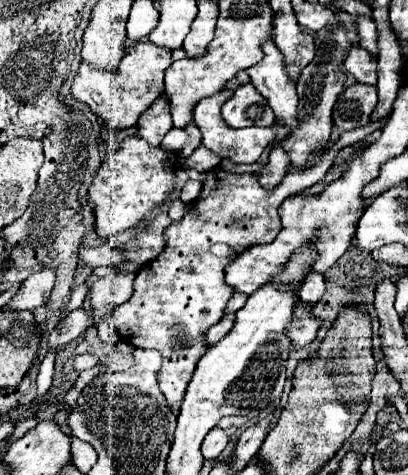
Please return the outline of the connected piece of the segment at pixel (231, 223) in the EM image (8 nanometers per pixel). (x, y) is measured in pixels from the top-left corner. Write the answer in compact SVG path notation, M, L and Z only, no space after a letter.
M389 116L383 118L375 126L369 124L341 132L339 140L331 144L323 164L311 170L291 172L271 190L259 184L257 174L235 174L221 166L205 172L201 194L191 202L195 212L185 214L167 228L163 252L153 262L139 268L133 296L113 312L113 324L123 342L135 348L155 348L163 356L157 382L171 408L181 406L187 380L191 380L195 364L207 350L205 332L223 318L225 306L235 292L233 286L225 282L225 266L233 262L239 252L275 240L281 228L281 202L323 180L341 148L383 128L388 119Z

